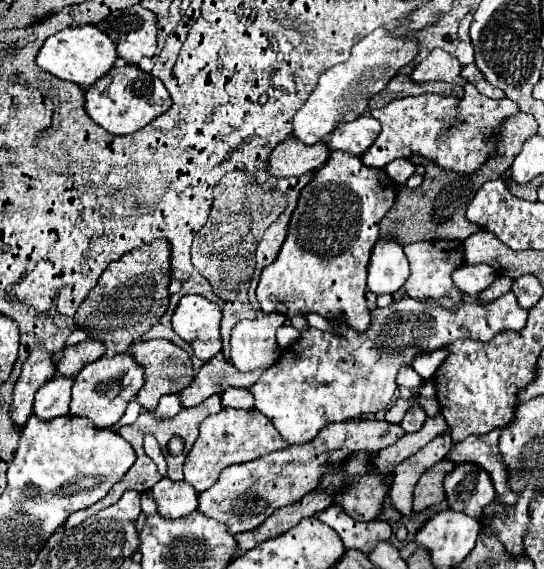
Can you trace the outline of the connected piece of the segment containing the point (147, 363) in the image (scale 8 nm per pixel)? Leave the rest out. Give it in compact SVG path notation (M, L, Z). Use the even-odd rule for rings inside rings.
M148 340L148 342L136 342L130 348L130 354L134 356L134 360L144 368L144 388L140 388L140 394L136 394L136 400L142 408L152 410L156 408L158 400L164 394L170 392L182 392L192 380L194 380L194 372L192 372L192 360L188 356L188 352L184 352L182 348L174 346L170 340Z

